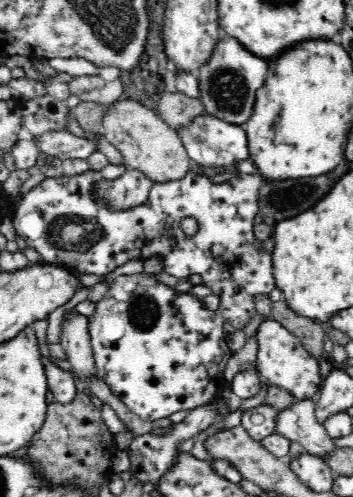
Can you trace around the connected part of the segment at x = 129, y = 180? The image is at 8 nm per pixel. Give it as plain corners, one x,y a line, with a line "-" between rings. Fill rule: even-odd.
128,169
114,183
104,183
98,191
112,209
132,209
146,201
153,186
152,181
139,169

